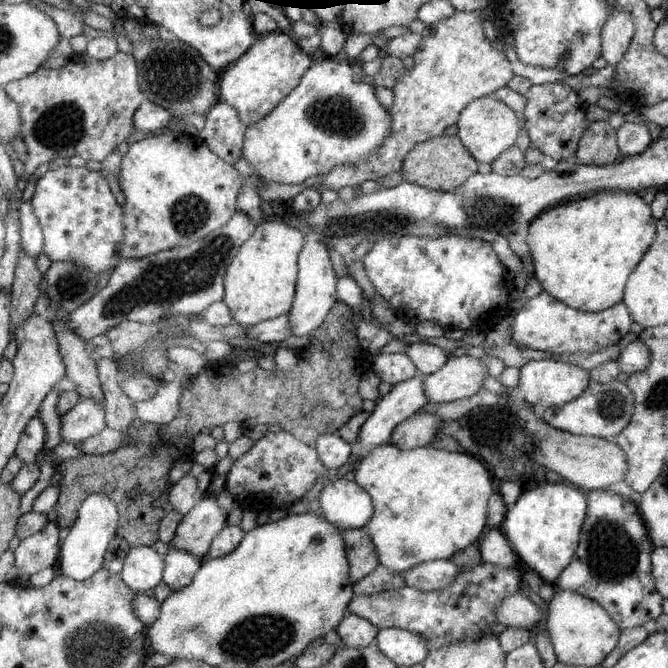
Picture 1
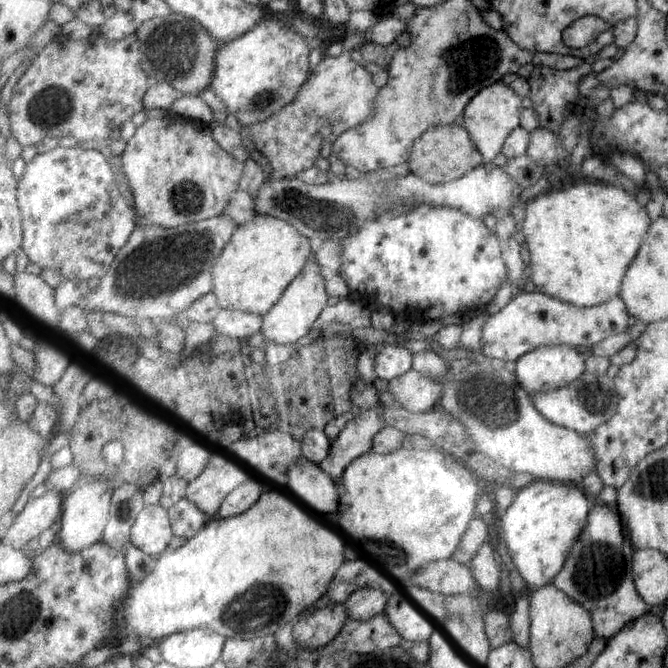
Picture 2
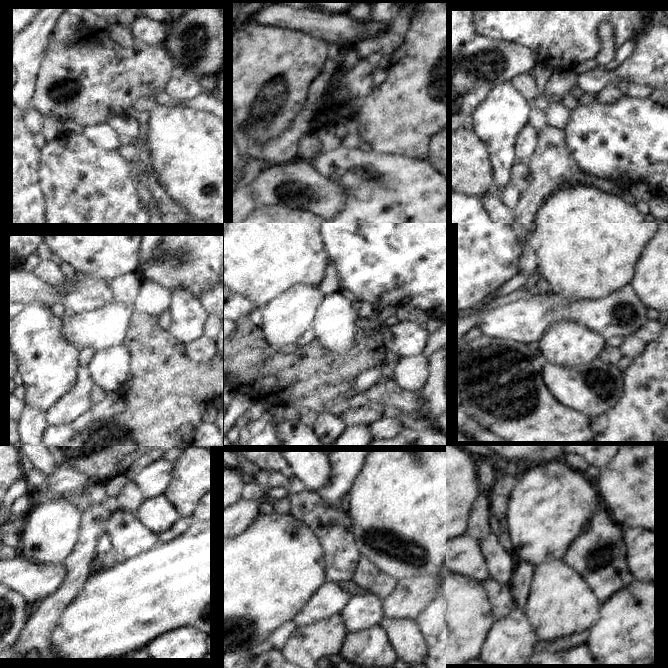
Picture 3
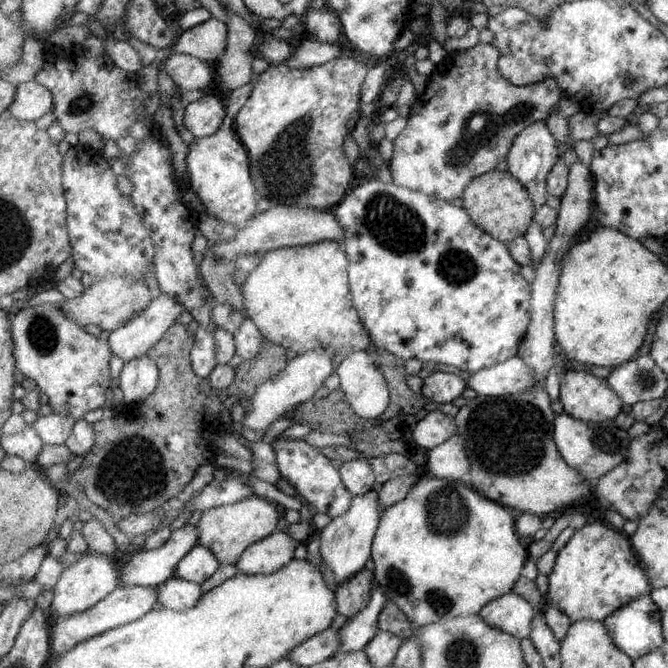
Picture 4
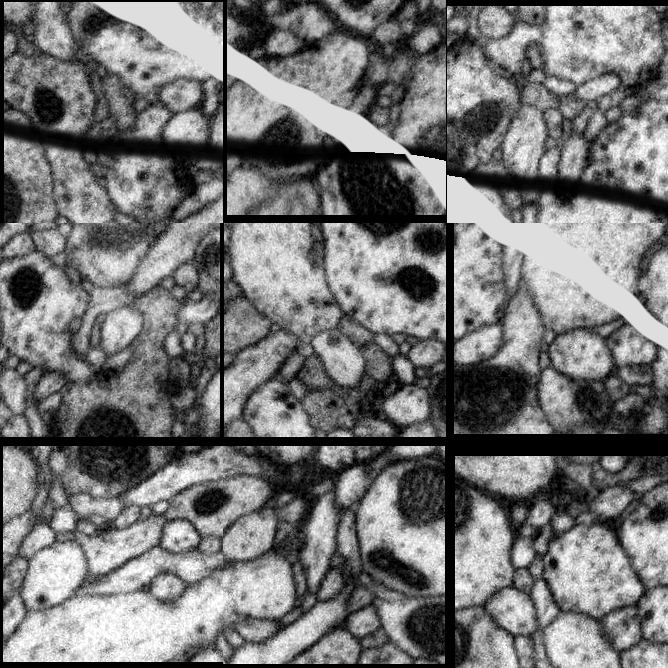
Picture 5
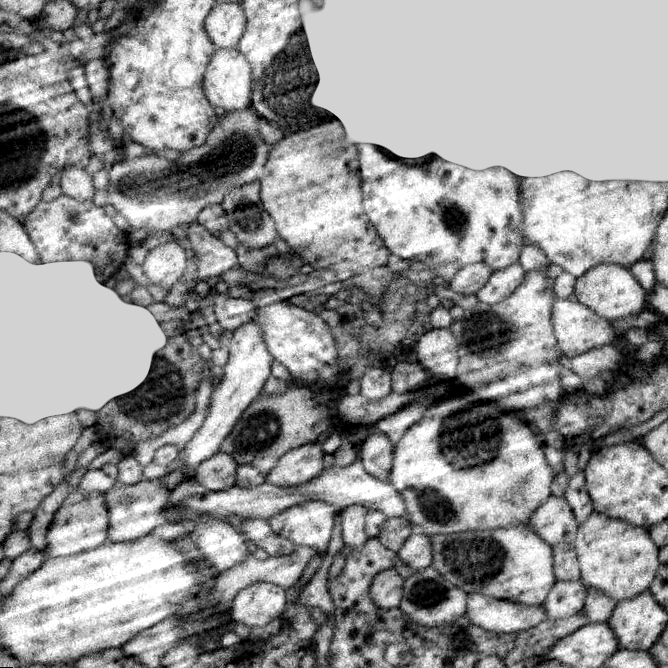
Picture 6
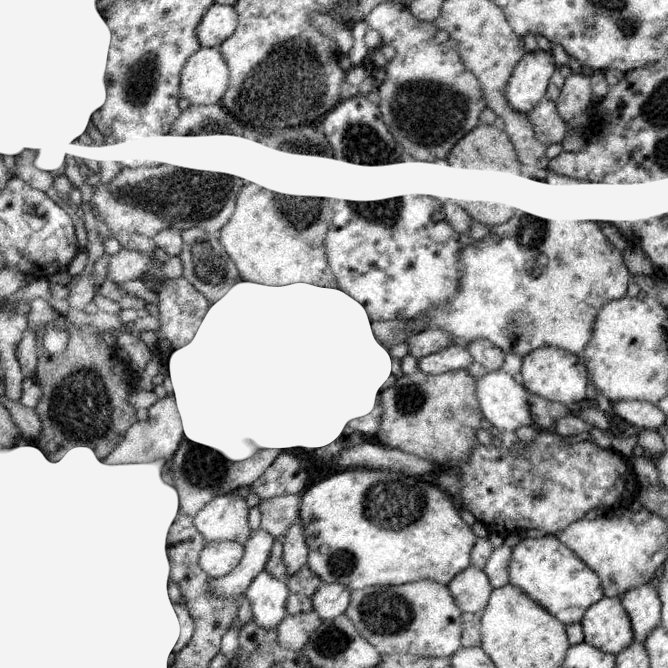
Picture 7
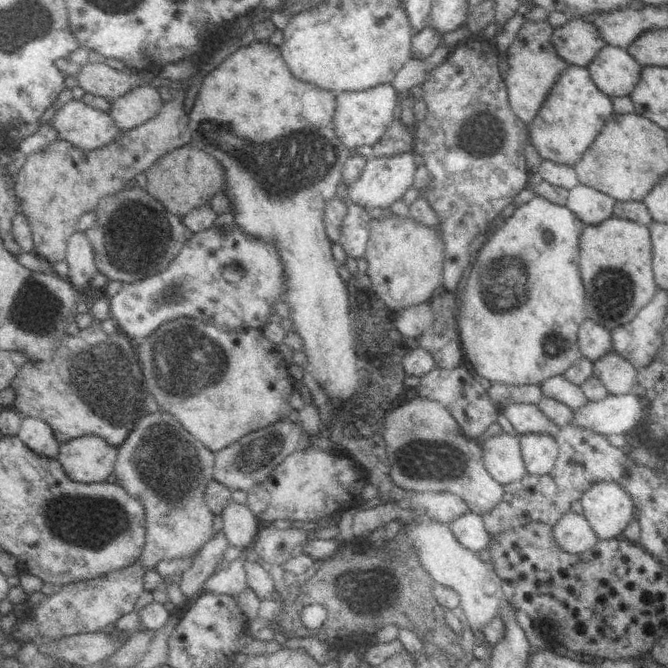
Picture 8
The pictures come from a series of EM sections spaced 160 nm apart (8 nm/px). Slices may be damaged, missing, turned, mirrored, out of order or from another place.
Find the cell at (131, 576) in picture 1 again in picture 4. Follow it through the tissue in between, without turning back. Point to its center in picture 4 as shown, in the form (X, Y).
(178, 595)

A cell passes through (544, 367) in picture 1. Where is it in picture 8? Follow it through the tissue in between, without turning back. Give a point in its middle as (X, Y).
(361, 117)

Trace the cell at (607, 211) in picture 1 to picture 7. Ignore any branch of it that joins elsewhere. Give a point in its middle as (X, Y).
(540, 283)

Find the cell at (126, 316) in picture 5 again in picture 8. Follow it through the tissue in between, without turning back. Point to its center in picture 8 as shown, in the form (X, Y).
(241, 526)

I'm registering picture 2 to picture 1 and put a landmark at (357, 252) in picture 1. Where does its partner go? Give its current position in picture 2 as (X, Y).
(355, 243)

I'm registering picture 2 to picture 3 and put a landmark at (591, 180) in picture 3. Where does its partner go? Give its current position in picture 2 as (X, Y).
(582, 173)

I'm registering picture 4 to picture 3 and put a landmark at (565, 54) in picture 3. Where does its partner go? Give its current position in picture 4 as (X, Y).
(603, 101)

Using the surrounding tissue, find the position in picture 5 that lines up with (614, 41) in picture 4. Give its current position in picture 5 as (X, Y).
(611, 30)

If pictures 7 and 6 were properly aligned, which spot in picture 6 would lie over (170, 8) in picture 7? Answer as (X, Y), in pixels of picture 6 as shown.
(178, 9)

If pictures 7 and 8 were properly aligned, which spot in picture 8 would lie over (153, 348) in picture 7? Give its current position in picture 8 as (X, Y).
(327, 514)

